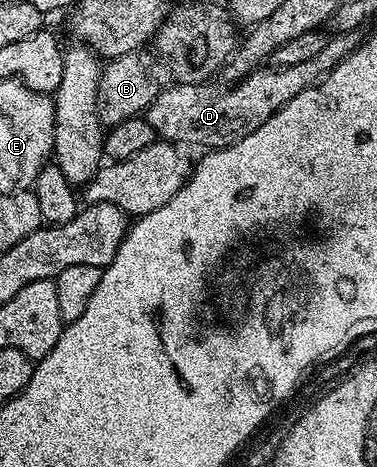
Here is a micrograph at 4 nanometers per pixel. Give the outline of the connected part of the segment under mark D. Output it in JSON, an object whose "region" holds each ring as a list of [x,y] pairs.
{"region":[[[355,33],[332,34],[321,53],[312,60],[278,69],[264,66],[238,80],[228,91],[206,91],[203,85],[175,83],[156,94],[154,101],[147,106],[145,118],[149,125],[153,125],[160,140],[176,145],[188,143],[191,147],[202,149],[228,147],[241,137],[261,129],[261,125],[265,125],[277,109],[327,76],[360,42],[360,36]]]}

